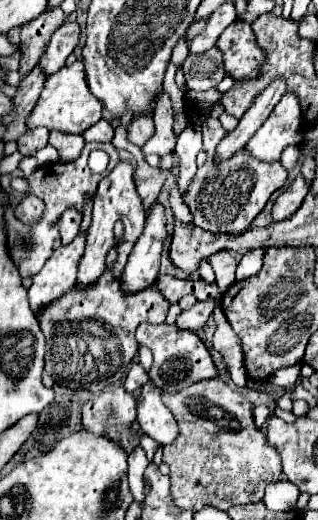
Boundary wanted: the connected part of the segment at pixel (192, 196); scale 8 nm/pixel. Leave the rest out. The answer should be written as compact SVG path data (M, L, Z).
M208 116L206 122L202 124L204 150L208 152L208 160L204 166L198 168L194 180L190 182L184 202L194 216L194 224L200 226L202 230L240 234L250 226L256 214L266 206L268 198L286 184L288 172L280 162L260 162L256 158L250 158L248 152L244 150L240 150L238 154L234 154L230 160L222 164L214 164L212 162L214 148L224 134L226 130L220 126L218 118Z

